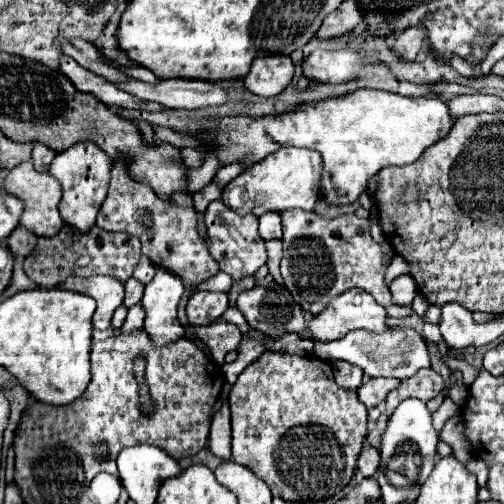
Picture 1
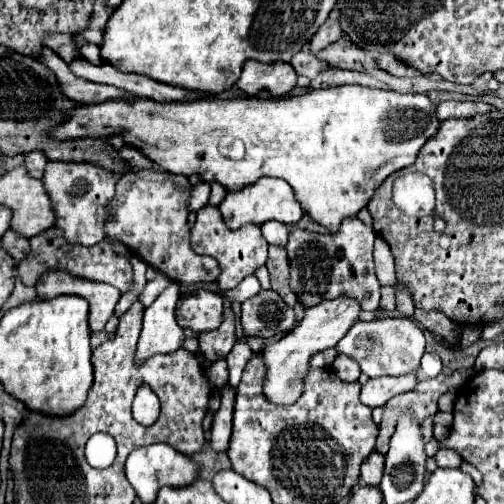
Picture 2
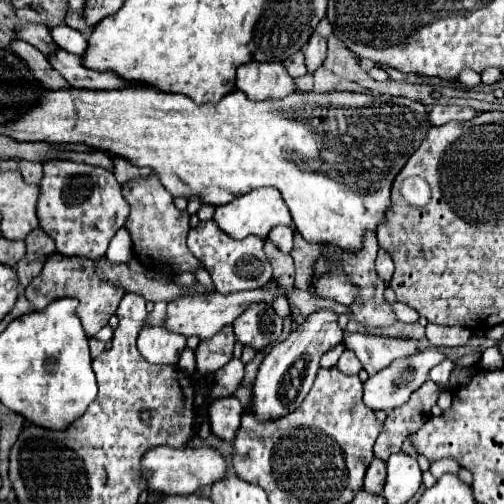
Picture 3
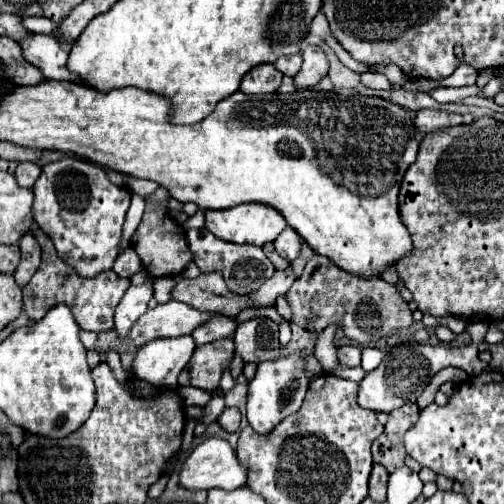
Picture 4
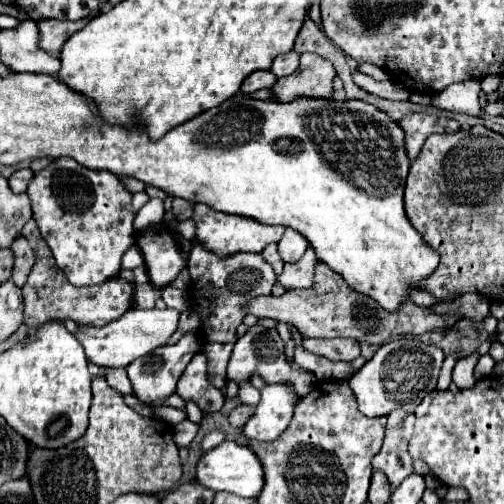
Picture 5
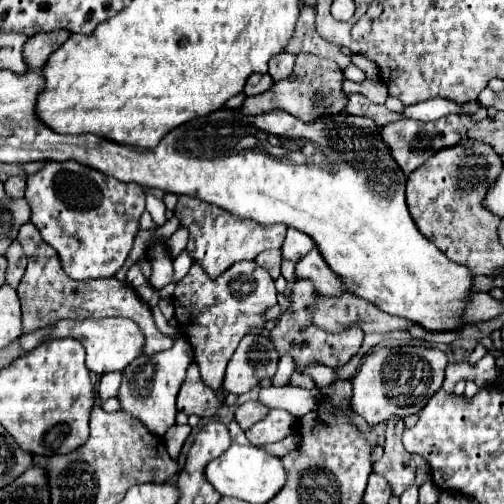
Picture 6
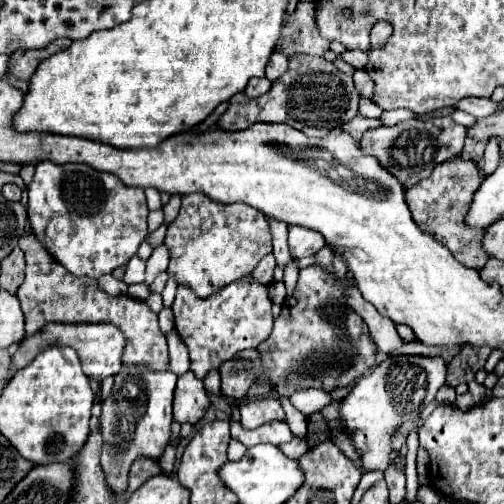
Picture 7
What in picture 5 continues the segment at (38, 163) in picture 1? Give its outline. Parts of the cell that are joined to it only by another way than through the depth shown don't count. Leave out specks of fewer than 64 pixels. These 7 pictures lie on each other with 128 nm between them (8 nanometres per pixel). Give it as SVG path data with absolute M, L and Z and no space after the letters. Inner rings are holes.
M22 168L22 170L14 172L14 174L8 178L8 184L10 184L12 192L14 192L14 194L22 194L22 192L26 192L28 182L30 182L32 176L34 176L34 172L32 172L30 168Z

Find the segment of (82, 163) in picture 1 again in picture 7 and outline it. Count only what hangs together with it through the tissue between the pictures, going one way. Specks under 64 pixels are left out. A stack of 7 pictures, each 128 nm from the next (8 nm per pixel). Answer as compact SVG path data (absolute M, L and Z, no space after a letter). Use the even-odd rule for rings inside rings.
M50 160L36 164L34 180L28 186L28 212L30 222L36 238L46 244L46 228L54 218L60 218L62 214L68 214L72 224L72 236L66 246L48 246L48 252L74 276L88 276L88 278L100 278L104 274L110 274L118 266L126 266L128 260L136 254L138 246L148 236L148 206L146 196L142 188L126 186L118 176L108 172L98 172L90 168L88 164L54 164Z

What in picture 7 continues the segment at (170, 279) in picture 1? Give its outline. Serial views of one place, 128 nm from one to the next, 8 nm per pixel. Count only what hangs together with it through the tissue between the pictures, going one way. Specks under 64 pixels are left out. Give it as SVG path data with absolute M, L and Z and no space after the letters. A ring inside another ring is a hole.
M122 366L114 376L112 394L102 404L100 432L102 432L102 454L100 466L106 476L108 488L122 496L128 488L128 472L134 460L152 458L158 460L170 442L172 426L172 396L178 376L170 370L152 372L148 368Z

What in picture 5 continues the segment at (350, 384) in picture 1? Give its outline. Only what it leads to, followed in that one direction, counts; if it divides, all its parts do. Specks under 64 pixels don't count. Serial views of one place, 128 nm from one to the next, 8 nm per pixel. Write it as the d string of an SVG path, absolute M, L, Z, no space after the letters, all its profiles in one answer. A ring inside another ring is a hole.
M302 334L302 346L318 356L324 356L332 362L350 362L360 356L360 342L350 338L308 338Z

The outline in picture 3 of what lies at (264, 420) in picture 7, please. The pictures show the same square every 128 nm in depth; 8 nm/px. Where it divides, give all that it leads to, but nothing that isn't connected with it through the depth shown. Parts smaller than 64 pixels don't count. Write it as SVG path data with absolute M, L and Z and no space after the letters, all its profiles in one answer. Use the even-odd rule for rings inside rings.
M230 396L230 398L214 400L208 408L208 414L210 414L212 432L222 440L234 440L242 416L242 406L238 398Z

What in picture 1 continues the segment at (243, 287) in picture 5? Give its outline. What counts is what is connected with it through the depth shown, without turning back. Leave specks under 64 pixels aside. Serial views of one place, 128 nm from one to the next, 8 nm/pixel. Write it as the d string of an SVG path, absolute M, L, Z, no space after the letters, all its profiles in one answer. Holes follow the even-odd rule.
M214 200L204 212L204 222L208 230L208 238L204 238L208 252L220 264L220 270L232 276L234 284L246 276L252 276L260 266L266 264L266 248L264 240L258 234L256 216L236 216L236 212L232 212L222 200Z

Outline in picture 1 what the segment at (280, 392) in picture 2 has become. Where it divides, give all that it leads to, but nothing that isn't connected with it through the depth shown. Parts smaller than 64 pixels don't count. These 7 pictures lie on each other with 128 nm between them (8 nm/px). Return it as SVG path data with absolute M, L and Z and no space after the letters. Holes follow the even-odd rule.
M346 290L344 294L340 294L338 298L330 300L330 304L324 308L324 312L316 314L310 322L308 322L308 332L310 332L310 340L314 342L332 342L332 340L340 340L344 338L348 332L358 330L358 328L366 328L372 332L384 332L386 326L386 310L376 304L376 300L362 292L362 290Z

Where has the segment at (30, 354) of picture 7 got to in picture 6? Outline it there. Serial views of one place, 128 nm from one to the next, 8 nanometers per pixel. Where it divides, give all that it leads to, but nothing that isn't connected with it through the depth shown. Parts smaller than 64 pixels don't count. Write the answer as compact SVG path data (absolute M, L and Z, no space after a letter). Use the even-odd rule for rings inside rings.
M86 318L86 320L58 320L52 326L52 332L48 334L48 340L54 338L74 338L80 340L80 344L86 350L86 368L96 374L108 374L108 372L122 372L136 356L142 354L144 336L140 328L128 318Z

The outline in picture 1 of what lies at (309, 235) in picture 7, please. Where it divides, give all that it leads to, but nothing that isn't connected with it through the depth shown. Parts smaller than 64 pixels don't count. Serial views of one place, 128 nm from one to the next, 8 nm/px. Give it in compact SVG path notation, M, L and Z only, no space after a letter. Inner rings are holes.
M264 214L264 216L260 216L260 236L264 240L280 240L282 238L280 214Z

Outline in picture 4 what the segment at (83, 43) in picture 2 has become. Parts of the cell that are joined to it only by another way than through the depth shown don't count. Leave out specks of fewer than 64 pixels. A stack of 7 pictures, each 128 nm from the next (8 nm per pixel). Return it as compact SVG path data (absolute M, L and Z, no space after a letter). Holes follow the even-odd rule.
M22 16L22 24L28 32L36 32L36 34L48 34L48 36L54 36L56 30L58 30L58 24L44 18L44 16L34 16L34 18L28 18L28 16Z

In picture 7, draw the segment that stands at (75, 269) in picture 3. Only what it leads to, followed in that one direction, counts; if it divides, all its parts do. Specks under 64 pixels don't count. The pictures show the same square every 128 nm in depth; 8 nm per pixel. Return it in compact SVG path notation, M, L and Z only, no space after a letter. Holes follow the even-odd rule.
M22 236L18 242L20 250L26 252L26 280L18 290L18 300L26 316L26 334L40 332L50 322L62 324L114 324L122 330L126 346L122 352L122 364L148 366L148 370L164 370L168 366L168 344L166 336L158 328L158 316L142 302L132 296L120 294L110 296L100 290L94 278L72 276L64 266L52 260L46 248L36 242L36 236Z

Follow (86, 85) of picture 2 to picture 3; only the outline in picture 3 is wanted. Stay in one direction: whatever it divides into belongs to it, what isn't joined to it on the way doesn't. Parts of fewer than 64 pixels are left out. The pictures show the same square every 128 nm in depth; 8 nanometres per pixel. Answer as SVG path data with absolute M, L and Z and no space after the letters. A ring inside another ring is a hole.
M12 40L10 42L10 50L20 56L20 60L24 60L30 68L30 72L34 74L34 78L48 90L70 90L68 82L48 64L46 56L36 50L34 46L30 46L28 42L22 40Z

